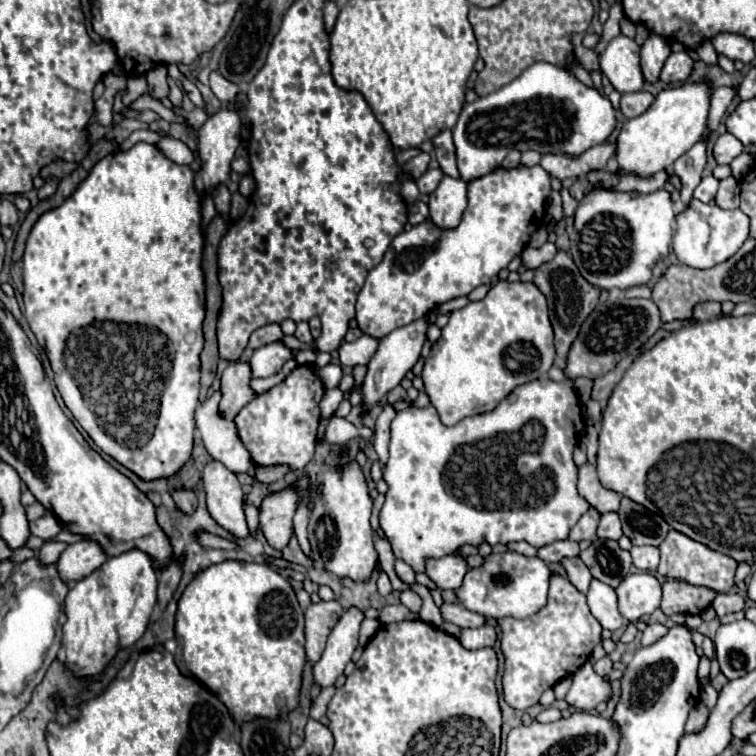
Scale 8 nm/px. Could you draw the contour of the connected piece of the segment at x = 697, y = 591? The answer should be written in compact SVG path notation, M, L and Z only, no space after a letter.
M666 580L662 586L662 612L666 616L672 614L700 614L704 612L712 600L716 598L716 592L704 586L692 586L682 580Z

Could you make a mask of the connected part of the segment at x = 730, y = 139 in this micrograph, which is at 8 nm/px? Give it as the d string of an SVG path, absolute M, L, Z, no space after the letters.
M728 132L718 136L718 140L714 144L714 150L712 150L718 164L730 164L742 152L744 152L744 146L740 144L740 140L736 136L728 134Z

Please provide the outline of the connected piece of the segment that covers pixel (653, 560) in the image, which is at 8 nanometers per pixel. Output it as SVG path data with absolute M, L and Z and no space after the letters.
M632 546L630 550L634 566L642 572L656 572L658 560L660 560L660 552L656 546Z

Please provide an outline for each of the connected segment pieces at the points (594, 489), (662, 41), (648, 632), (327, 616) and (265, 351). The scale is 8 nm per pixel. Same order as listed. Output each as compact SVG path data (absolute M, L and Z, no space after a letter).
M584 464L578 474L578 492L588 500L592 508L596 508L600 514L604 512L616 512L618 510L618 492L608 490L600 484L598 474L592 464Z
M648 34L642 48L640 48L640 64L646 82L656 82L660 78L660 68L664 66L664 60L670 56L670 42L664 36Z
M648 624L646 630L642 632L642 640L640 642L642 642L642 646L650 646L656 640L660 640L666 632L668 632L668 628L662 626L662 624Z
M320 600L318 604L310 604L306 610L306 656L310 662L320 660L328 634L336 626L342 612L344 608L338 600Z
M270 342L262 348L254 350L250 364L252 364L252 376L254 378L268 378L282 370L282 366L292 358L292 350L282 342Z

